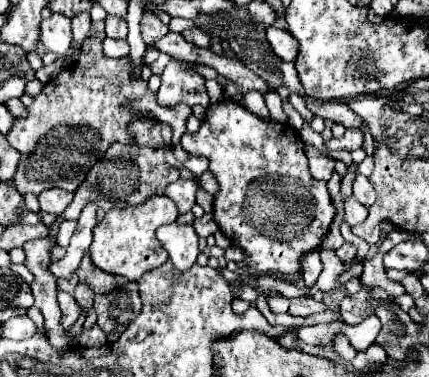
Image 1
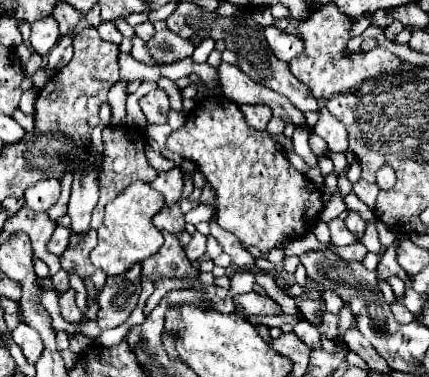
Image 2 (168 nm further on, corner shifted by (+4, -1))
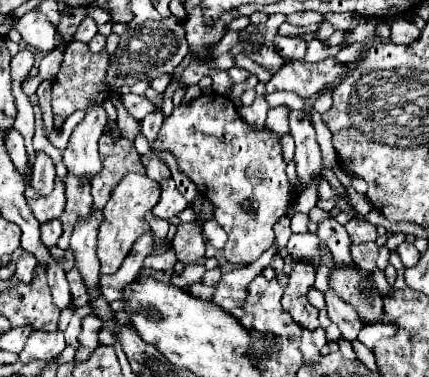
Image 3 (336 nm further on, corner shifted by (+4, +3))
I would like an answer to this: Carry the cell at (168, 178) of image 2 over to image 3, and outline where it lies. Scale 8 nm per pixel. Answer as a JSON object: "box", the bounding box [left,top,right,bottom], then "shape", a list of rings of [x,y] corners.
{"box":[141,151,171,183],"shape":[[[149,151],[147,155],[143,155],[141,159],[143,159],[143,165],[145,165],[145,169],[147,169],[147,177],[149,177],[149,179],[153,179],[153,181],[157,181],[157,183],[161,183],[161,181],[165,181],[165,179],[171,179],[169,167],[167,167],[163,161],[159,161],[151,151]]]}

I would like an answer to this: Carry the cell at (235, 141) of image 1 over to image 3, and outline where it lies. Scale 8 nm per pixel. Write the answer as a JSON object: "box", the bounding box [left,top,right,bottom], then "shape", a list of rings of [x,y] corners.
{"box":[153,93,295,265],"shape":[[[213,93],[175,107],[163,121],[153,147],[169,149],[179,169],[213,203],[215,221],[229,235],[223,251],[227,261],[249,265],[271,247],[273,225],[295,203],[277,133],[255,133],[241,119],[231,99]]]}

